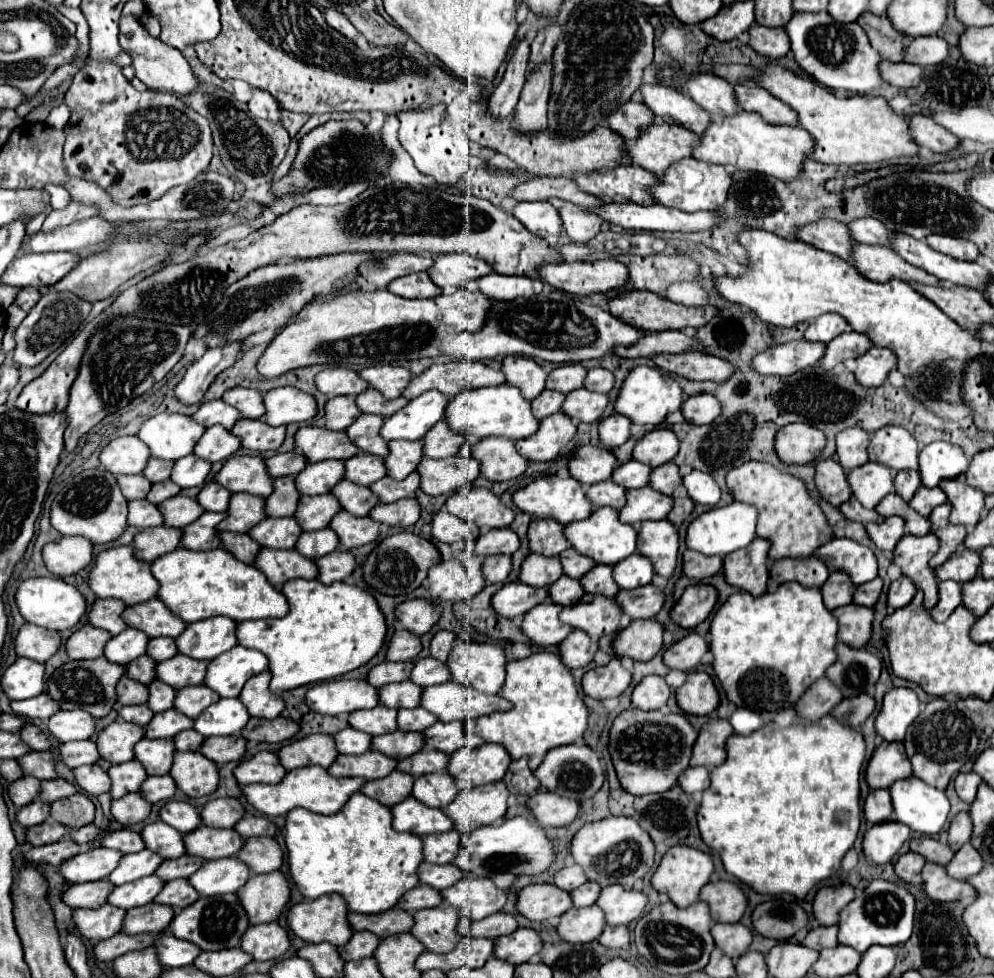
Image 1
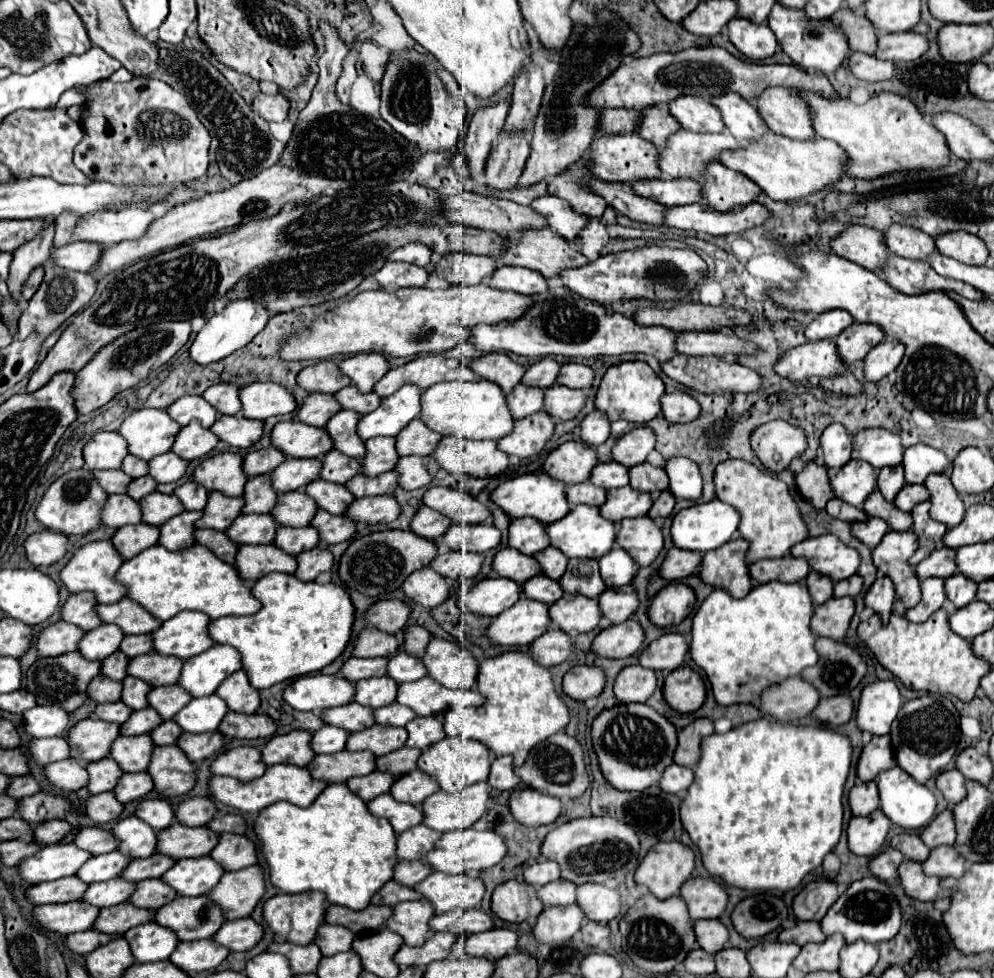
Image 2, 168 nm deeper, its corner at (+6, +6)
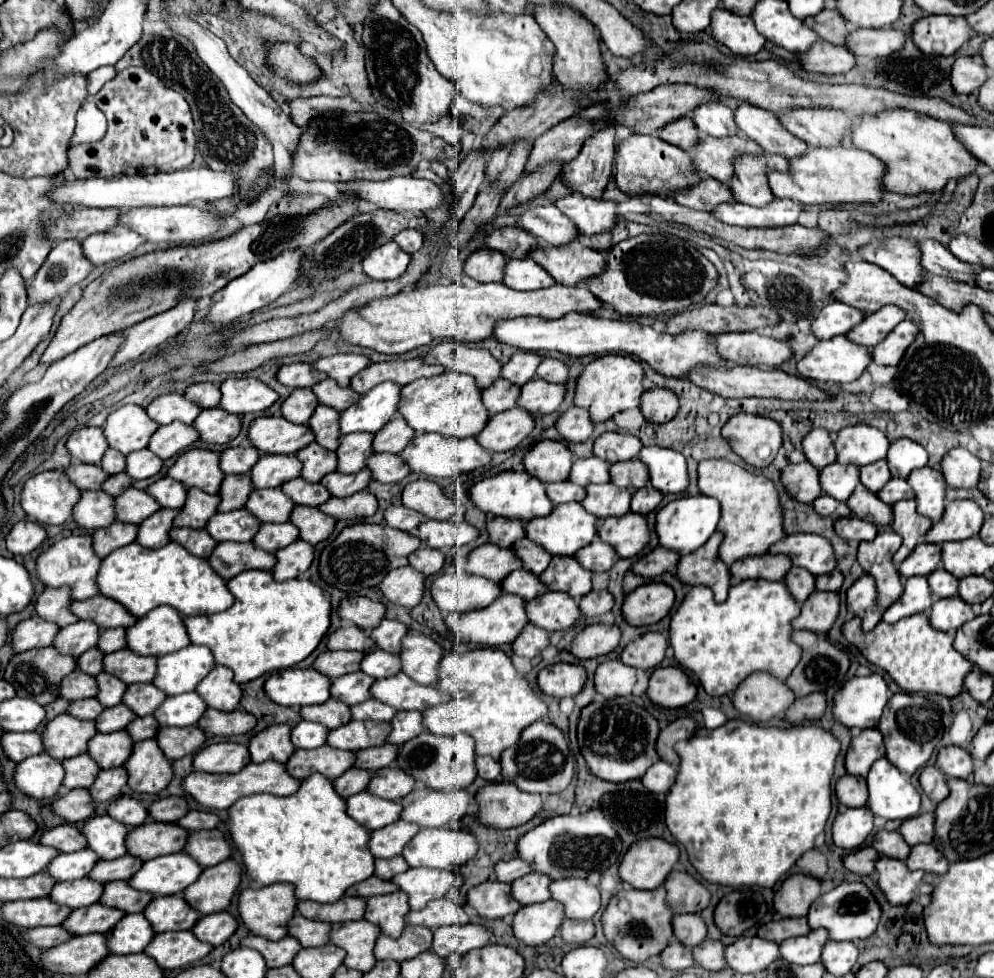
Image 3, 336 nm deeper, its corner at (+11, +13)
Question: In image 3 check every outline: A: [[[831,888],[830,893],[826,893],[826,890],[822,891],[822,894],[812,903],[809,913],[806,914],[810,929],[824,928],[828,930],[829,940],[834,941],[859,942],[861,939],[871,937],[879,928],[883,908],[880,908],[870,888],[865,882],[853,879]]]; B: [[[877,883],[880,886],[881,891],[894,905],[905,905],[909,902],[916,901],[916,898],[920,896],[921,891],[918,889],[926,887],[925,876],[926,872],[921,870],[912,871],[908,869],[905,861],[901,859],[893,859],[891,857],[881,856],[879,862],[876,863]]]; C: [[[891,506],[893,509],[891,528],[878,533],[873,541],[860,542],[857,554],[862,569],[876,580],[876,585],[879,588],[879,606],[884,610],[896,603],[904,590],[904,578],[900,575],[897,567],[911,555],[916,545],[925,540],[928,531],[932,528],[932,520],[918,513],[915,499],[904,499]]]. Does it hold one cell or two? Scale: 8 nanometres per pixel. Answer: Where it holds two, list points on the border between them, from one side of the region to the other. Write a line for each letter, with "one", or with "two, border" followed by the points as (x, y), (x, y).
A: one
B: one
C: two, border (890, 528), (902, 539), (892, 556), (892, 562), (896, 568)

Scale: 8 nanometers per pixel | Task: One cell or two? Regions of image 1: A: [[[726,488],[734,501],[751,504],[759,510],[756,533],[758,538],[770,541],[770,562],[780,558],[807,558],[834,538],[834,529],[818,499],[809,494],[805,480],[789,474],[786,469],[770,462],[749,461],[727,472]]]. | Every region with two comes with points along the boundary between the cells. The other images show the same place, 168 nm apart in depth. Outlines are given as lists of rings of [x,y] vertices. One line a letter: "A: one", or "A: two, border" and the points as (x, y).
A: one

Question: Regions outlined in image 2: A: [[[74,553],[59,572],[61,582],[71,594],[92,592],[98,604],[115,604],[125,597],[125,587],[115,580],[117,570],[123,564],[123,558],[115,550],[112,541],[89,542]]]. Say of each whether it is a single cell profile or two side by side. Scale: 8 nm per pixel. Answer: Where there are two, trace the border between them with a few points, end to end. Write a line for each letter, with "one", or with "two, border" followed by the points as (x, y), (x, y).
A: one

